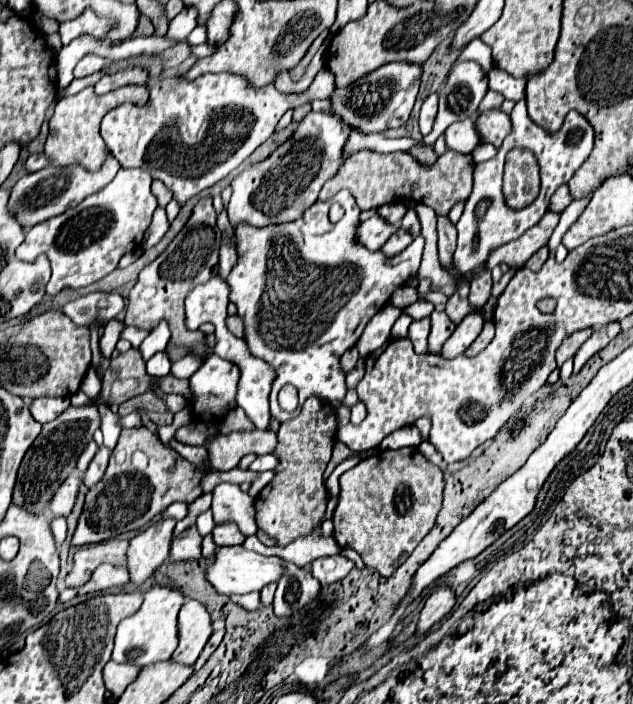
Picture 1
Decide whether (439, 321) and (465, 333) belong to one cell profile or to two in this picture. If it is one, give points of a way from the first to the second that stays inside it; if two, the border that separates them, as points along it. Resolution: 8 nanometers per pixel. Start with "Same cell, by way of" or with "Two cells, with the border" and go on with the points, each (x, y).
Two cells, with the border (440, 354), (441, 349), (445, 344), (445, 341), (449, 339), (449, 337), (453, 334), (453, 331), (455, 331), (455, 329), (457, 328), (457, 324)

